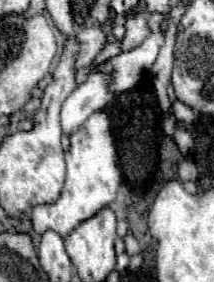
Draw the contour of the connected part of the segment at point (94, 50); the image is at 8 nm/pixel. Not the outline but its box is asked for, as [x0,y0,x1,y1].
[76,24,108,68]

